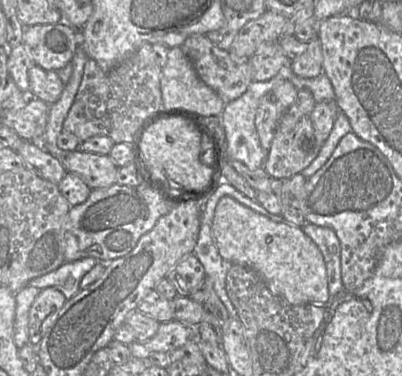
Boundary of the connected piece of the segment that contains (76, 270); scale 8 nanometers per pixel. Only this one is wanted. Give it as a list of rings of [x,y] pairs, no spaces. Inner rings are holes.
[[[82,258],[72,262],[66,261],[58,269],[32,279],[28,286],[38,289],[53,287],[61,291],[67,299],[70,299],[80,291],[80,284],[76,287],[73,286],[74,282],[81,283],[83,276],[100,264],[100,261],[104,260]]]

